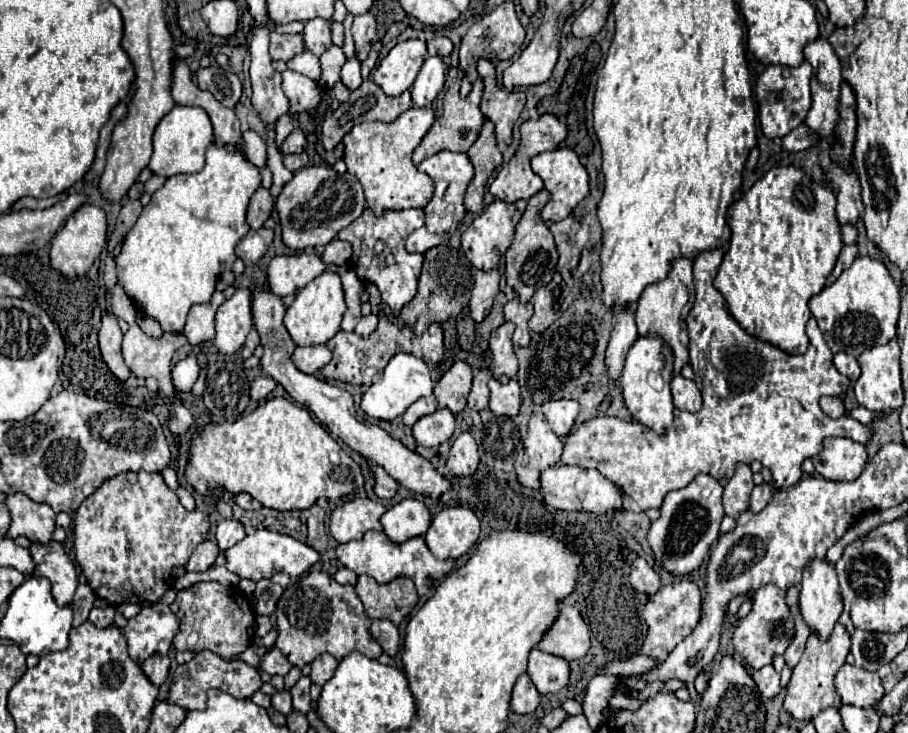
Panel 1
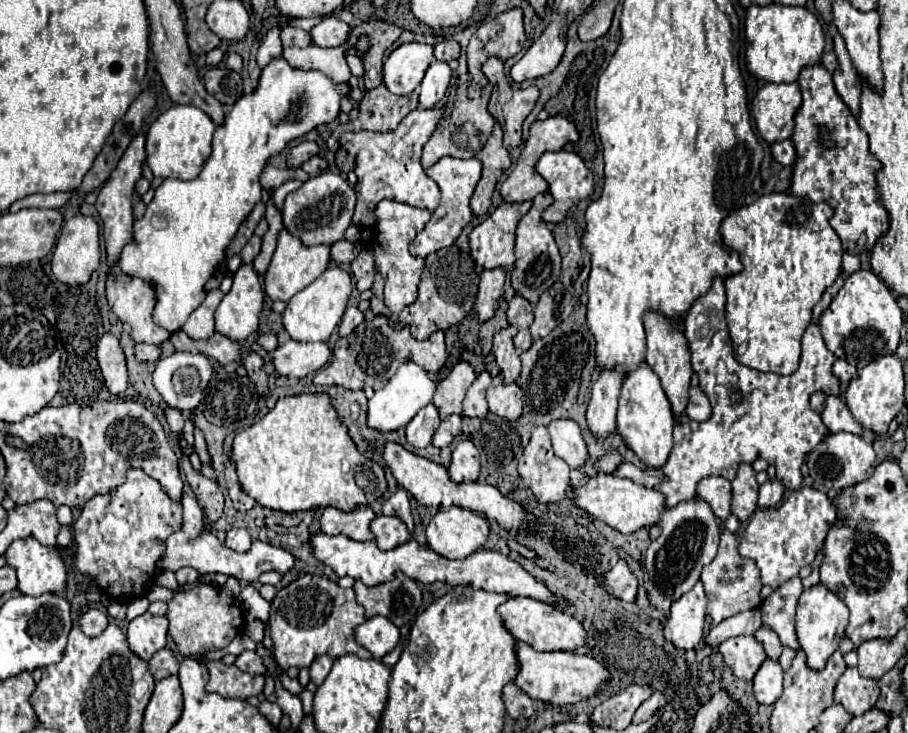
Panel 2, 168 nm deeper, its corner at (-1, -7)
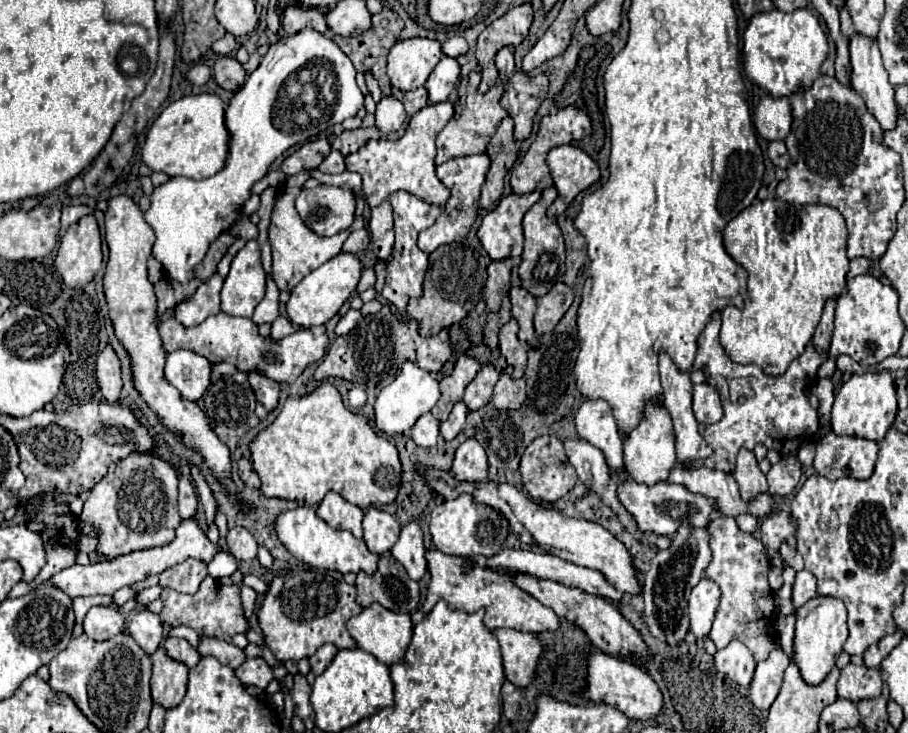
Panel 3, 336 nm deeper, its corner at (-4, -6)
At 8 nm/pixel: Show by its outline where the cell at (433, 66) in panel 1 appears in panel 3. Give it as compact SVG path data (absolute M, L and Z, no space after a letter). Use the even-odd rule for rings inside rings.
M442 56L442 60L436 64L434 72L430 74L430 78L426 82L430 102L436 104L436 102L448 100L448 94L454 90L456 82L458 82L458 76L460 76L458 62L454 58Z

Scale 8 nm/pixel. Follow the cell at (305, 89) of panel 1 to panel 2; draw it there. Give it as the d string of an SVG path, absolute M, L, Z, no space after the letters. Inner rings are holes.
M283 57L269 61L259 85L239 97L213 137L213 153L201 175L193 181L165 179L145 217L135 221L135 241L121 253L121 269L131 277L143 277L155 285L153 321L173 333L201 305L205 283L225 259L225 249L241 221L261 199L259 177L273 155L311 129L339 117L339 101L349 95L349 83L335 83L317 69L295 69Z

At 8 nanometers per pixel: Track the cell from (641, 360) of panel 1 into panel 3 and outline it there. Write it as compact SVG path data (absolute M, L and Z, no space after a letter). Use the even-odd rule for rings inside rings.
M646 402L642 410L642 420L636 428L632 428L624 436L624 466L632 480L640 484L654 486L668 478L668 472L676 464L676 450L674 450L674 428L670 414L662 402Z

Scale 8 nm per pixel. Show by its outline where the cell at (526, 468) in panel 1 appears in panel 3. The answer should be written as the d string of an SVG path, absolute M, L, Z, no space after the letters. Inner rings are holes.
M538 436L522 454L522 462L520 462L520 474L522 474L522 482L524 488L528 490L528 494L536 500L536 502L544 502L544 504L552 504L556 500L560 500L564 494L568 494L568 490L572 490L572 486L576 484L576 472L572 468L572 464L568 462L562 442L556 436Z

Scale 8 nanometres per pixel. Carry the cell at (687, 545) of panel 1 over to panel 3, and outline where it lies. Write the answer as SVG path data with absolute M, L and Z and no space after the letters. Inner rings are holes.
M682 526L670 538L668 550L658 550L650 560L650 570L642 582L644 620L658 640L678 644L688 632L688 596L690 590L702 580L710 564L710 532L708 528Z

